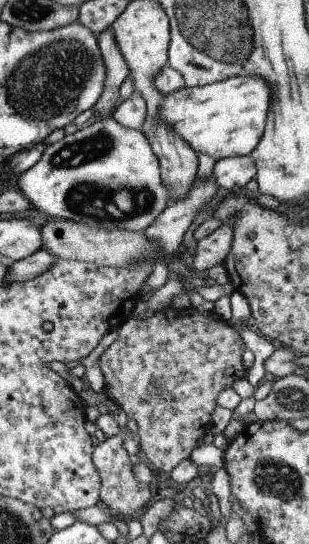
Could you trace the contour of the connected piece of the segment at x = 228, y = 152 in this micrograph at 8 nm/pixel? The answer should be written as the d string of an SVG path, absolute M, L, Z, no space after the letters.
M231 76L219 82L212 81L204 86L183 86L161 98L158 119L184 141L198 155L205 153L214 160L247 156L257 145L264 130L264 121L270 102L270 88L266 81L255 76Z

